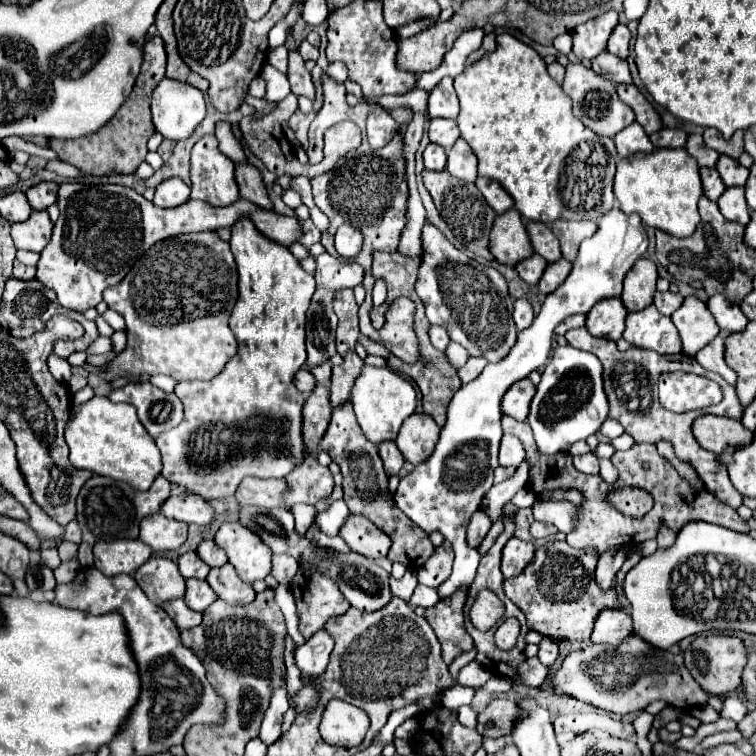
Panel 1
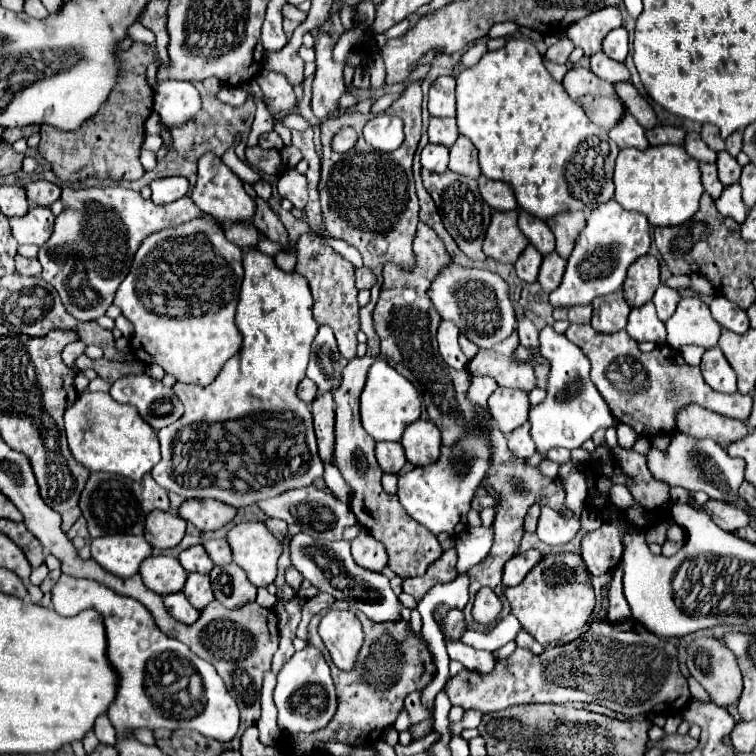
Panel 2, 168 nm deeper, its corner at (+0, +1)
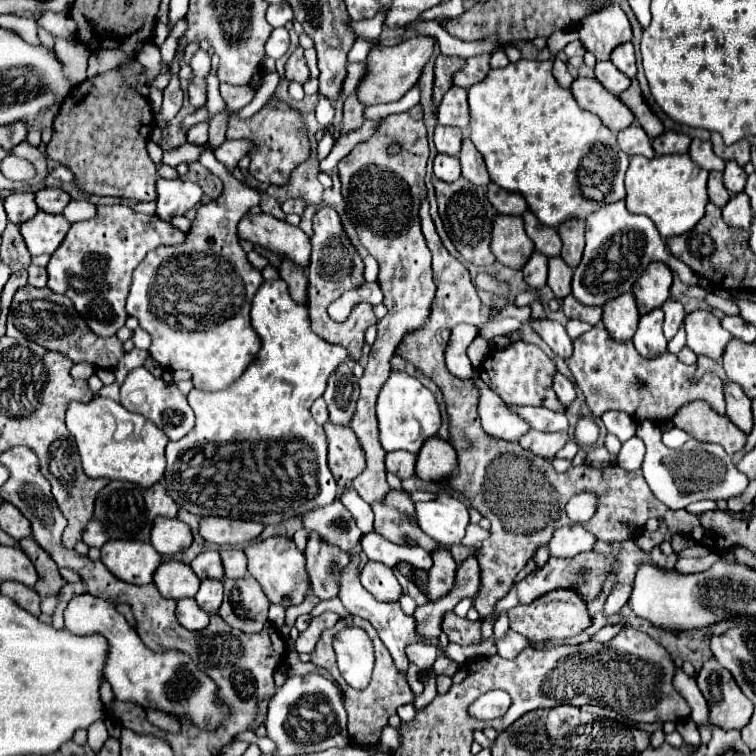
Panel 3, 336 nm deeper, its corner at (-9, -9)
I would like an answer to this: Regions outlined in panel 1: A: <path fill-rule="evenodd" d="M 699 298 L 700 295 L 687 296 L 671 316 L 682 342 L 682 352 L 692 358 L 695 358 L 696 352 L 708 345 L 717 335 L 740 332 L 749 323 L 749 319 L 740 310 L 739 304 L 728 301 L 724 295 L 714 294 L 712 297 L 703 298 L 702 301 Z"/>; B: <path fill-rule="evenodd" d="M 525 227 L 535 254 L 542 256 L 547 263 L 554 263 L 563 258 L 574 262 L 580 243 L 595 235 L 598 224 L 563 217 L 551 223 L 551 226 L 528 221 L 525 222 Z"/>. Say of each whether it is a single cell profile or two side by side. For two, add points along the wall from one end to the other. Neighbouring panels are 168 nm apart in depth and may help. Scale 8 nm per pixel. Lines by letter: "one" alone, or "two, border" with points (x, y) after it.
A: two, border (706, 299), (707, 308), (722, 333)
B: two, border (551, 226), (550, 230), (557, 239), (563, 257)

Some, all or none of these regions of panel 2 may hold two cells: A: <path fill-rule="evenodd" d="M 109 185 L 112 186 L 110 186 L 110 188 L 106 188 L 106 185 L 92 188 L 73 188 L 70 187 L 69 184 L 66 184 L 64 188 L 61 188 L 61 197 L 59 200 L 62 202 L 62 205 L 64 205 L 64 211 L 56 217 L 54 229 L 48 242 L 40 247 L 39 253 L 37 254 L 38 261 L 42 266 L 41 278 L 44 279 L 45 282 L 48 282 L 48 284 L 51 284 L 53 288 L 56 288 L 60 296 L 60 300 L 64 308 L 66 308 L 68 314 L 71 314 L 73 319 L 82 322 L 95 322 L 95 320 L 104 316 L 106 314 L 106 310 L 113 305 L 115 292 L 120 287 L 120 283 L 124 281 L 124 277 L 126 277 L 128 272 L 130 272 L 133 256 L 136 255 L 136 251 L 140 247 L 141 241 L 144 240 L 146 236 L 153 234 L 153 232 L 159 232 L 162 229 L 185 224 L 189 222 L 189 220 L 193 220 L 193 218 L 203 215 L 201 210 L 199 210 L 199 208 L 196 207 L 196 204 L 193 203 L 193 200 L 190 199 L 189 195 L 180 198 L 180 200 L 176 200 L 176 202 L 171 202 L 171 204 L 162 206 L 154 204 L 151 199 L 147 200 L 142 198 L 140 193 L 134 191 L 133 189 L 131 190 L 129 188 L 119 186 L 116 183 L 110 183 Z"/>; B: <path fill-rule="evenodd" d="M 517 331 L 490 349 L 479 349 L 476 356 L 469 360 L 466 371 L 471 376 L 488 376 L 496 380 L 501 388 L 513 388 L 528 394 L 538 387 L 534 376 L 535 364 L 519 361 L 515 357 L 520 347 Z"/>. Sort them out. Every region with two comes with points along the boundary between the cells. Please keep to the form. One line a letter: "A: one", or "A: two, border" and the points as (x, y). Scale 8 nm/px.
A: one
B: one

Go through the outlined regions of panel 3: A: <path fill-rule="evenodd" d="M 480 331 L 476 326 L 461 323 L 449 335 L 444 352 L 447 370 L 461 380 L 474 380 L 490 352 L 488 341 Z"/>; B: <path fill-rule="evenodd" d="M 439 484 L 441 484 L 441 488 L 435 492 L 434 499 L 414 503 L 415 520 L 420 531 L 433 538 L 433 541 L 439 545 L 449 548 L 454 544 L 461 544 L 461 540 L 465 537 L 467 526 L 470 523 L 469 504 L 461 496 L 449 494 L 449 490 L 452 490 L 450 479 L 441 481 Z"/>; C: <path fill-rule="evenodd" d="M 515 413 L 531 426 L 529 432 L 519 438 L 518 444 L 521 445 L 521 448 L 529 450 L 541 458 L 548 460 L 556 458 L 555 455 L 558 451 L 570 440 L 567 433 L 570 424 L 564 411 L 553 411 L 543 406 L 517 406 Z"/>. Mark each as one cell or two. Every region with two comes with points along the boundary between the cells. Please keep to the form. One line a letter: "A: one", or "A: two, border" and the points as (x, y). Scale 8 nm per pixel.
A: two, border (480, 334), (466, 348), (466, 356), (476, 370)
B: one
C: two, border (531, 429), (540, 429), (545, 432), (566, 431)

